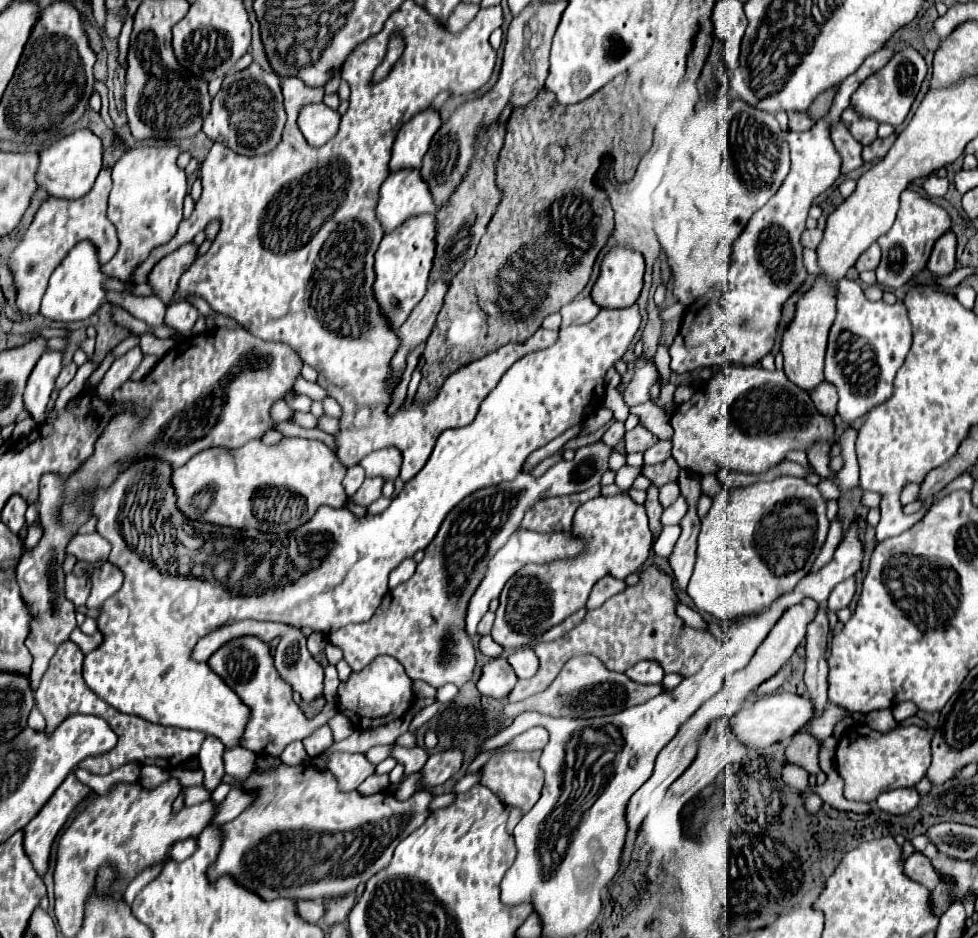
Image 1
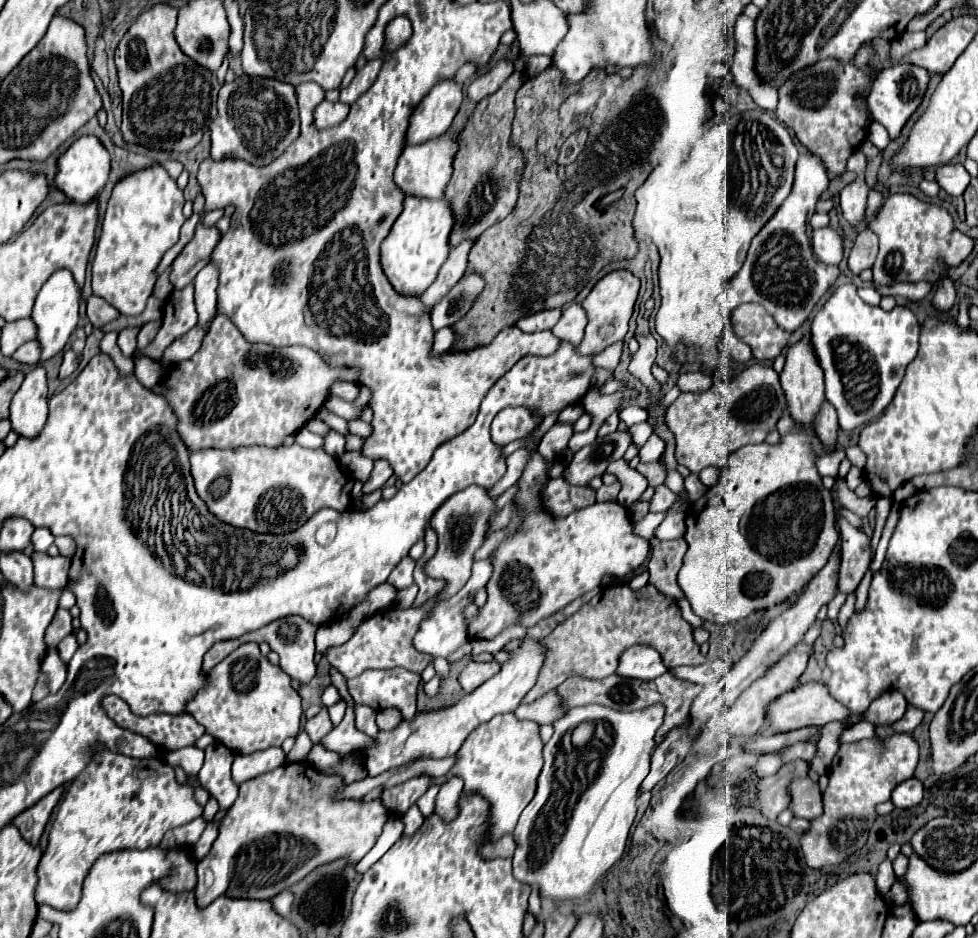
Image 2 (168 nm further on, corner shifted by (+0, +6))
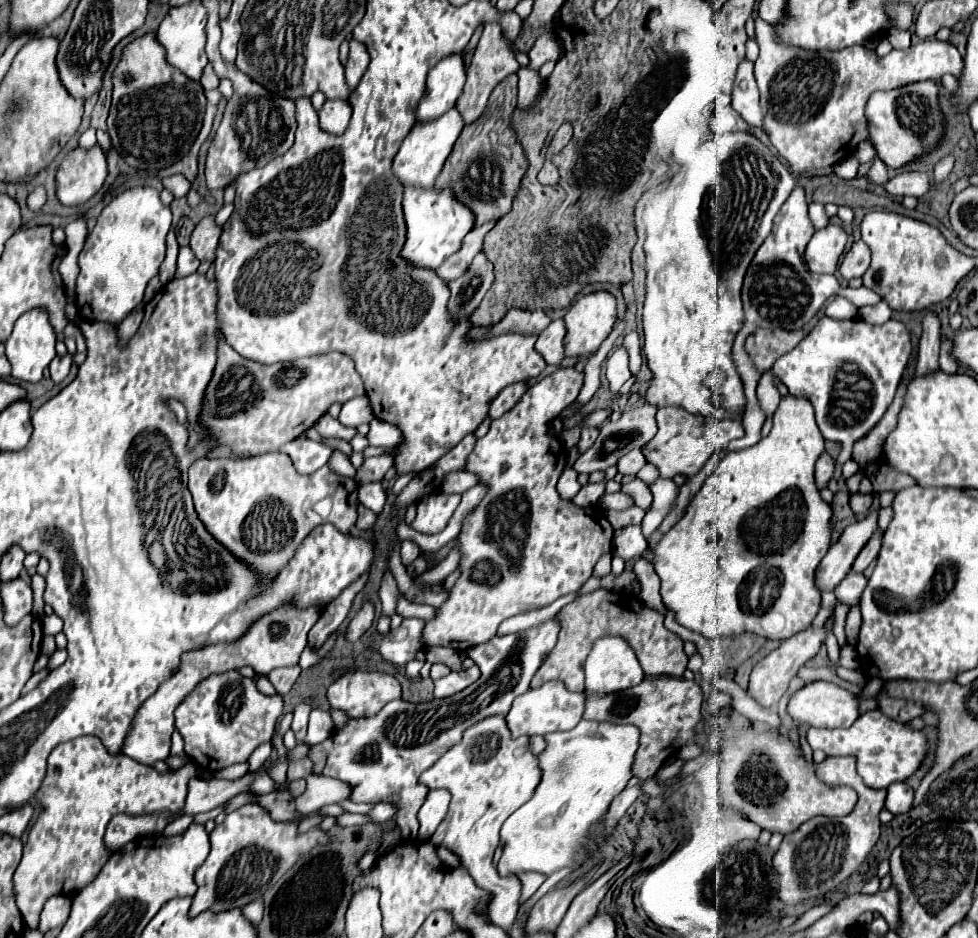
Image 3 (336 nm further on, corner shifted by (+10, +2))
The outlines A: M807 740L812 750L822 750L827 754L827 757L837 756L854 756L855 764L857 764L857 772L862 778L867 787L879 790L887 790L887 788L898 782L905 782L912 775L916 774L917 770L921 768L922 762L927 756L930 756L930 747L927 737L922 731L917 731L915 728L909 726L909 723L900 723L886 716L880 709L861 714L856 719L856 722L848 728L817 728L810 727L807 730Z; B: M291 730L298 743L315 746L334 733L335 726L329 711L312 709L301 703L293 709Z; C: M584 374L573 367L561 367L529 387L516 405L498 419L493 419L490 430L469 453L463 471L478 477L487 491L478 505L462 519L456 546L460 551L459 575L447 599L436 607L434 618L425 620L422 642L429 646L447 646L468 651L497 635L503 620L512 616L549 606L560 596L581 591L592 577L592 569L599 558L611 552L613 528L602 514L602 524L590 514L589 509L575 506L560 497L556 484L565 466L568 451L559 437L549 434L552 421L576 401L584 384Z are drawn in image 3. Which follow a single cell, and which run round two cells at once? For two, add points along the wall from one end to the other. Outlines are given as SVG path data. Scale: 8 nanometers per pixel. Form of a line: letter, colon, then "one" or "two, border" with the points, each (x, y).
A: one
B: two, border (313, 709), (308, 715), (303, 742)
C: one

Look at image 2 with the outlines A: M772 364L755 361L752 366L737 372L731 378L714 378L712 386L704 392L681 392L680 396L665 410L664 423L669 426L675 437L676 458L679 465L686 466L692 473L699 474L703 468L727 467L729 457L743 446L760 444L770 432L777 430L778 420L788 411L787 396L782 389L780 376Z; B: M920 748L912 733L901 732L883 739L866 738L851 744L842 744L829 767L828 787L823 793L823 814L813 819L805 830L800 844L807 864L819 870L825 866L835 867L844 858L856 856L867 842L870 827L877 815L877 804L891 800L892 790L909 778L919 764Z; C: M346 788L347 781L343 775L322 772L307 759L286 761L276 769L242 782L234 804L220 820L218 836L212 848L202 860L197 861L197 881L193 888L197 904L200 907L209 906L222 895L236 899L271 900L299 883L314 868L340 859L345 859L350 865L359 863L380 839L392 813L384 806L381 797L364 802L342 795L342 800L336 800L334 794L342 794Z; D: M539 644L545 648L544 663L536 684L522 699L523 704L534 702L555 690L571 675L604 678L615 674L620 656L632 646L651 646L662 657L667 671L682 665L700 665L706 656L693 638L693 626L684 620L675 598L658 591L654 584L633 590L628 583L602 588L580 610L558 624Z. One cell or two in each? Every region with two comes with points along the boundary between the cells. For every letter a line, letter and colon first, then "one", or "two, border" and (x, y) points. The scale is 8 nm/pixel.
A: one
B: one
C: one
D: one

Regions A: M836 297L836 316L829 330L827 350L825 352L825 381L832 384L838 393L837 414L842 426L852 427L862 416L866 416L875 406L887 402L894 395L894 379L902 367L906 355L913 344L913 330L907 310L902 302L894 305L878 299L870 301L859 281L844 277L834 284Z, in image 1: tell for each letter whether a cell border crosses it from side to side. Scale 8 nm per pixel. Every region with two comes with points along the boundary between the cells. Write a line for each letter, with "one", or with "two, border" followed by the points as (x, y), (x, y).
A: one

